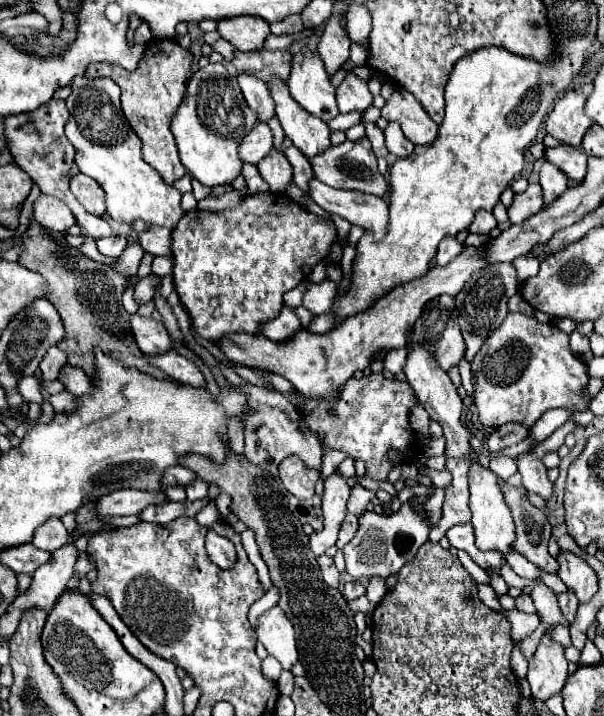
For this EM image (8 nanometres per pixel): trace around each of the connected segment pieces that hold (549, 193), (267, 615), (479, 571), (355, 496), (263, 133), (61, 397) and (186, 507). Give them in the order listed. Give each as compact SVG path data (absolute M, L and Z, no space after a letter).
M549 160L543 162L541 170L539 170L539 184L543 186L543 196L545 196L545 204L553 202L557 196L561 196L561 192L565 192L567 188L567 176L563 170L559 170L555 164L551 164Z
M273 606L259 616L257 638L267 648L267 652L281 662L285 670L291 670L291 666L299 660L293 624L279 606Z
M458 550L457 556L464 568L473 576L477 584L490 585L491 580L484 569L477 565L464 550Z
M355 484L355 486L351 488L351 498L349 498L349 502L347 502L347 510L349 510L351 514L355 514L355 516L361 516L361 512L367 510L369 502L371 502L375 496L377 496L377 494L375 494L373 490L367 490L365 486Z
M257 122L255 128L247 136L243 136L243 140L239 144L239 156L243 162L257 164L263 156L267 156L267 152L271 148L273 148L271 128L267 124Z
M63 390L61 394L51 396L49 400L51 400L51 404L53 404L53 408L55 408L57 412L63 412L63 410L73 408L73 394L71 394L69 390Z
M195 500L195 502L163 502L157 506L149 506L145 510L139 512L139 518L145 522L153 522L153 524L169 524L175 518L193 518L201 508L205 506L203 500Z

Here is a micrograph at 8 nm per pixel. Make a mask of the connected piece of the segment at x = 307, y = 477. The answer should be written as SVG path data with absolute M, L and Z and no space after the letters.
M289 456L279 464L279 476L283 486L301 500L315 496L315 482L319 480L319 472L307 468L297 456Z

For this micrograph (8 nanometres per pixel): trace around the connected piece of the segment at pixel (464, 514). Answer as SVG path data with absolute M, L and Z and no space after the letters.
M447 460L445 470L451 472L451 482L445 486L445 502L443 502L443 518L437 522L437 526L431 530L429 538L433 542L439 542L449 526L455 524L467 524L471 522L471 510L469 510L469 486L467 486L467 470L463 460Z

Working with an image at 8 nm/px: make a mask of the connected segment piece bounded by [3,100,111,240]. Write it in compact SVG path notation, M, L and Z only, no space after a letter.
M49 100L47 104L41 104L35 112L23 112L23 114L3 118L3 124L5 124L3 136L5 136L5 142L9 146L9 152L15 160L15 164L31 176L31 180L41 188L43 194L61 198L71 208L73 216L77 218L77 224L83 228L83 232L89 238L97 240L97 238L111 236L109 224L101 216L93 216L93 214L85 212L85 208L81 208L81 204L77 204L75 196L69 192L69 174L67 172L73 166L75 150L63 134L63 126L65 126L67 118L69 118L69 110L67 110L65 102Z

